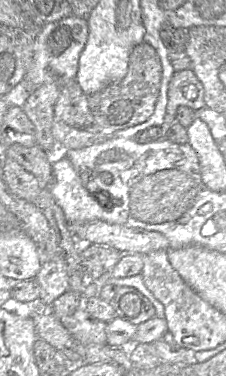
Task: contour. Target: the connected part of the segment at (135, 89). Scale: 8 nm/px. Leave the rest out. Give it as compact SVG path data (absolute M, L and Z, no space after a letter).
M142 43L132 51L125 77L103 90L88 96L93 122L104 132L117 132L147 121L155 110L160 94L163 68L156 50Z

